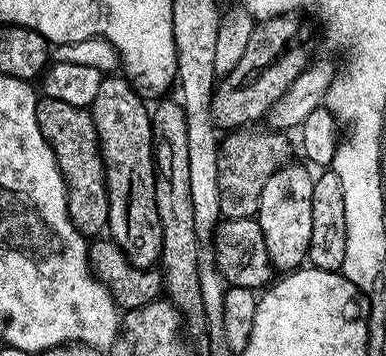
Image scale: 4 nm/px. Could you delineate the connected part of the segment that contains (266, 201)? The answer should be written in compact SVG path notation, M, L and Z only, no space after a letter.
M291 162L286 167L276 170L268 182L264 182L264 194L260 194L260 206L256 217L260 230L264 234L264 246L268 250L268 258L279 273L289 274L301 267L310 251L312 238L312 186L314 176L309 167L301 168L297 162Z

